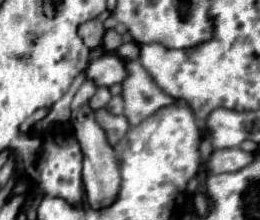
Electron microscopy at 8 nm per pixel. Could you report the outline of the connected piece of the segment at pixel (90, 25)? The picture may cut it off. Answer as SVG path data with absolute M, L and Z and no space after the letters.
M90 20L84 26L80 26L80 36L84 38L84 42L86 42L86 46L90 50L102 44L102 36L104 36L104 30L102 28L104 26L102 26L100 20Z

